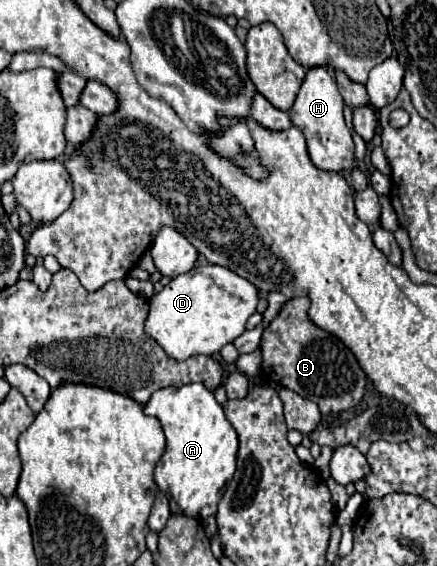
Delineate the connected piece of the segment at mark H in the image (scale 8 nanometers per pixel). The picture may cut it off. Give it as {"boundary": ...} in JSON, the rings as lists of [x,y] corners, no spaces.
{"boundary":[[[311,67],[305,75],[305,81],[297,93],[297,99],[289,111],[291,123],[303,131],[307,139],[309,157],[315,167],[323,171],[349,171],[355,163],[355,143],[351,129],[343,119],[343,97],[337,89],[335,79],[325,67]]]}

